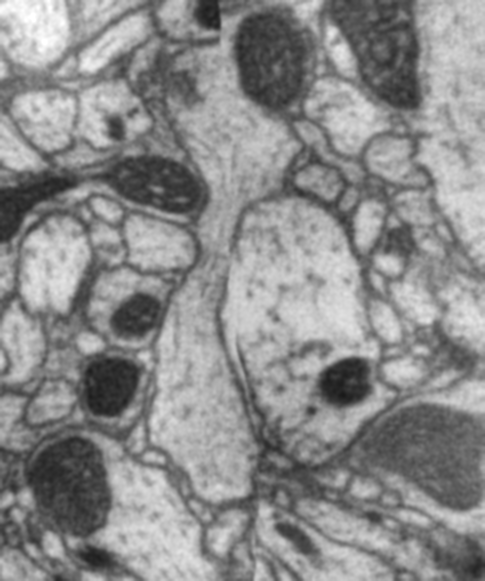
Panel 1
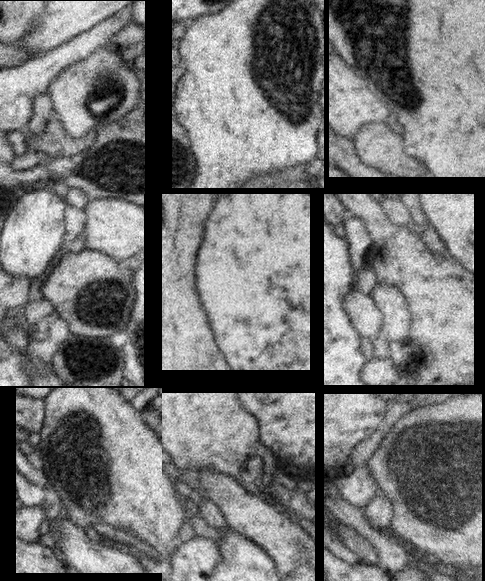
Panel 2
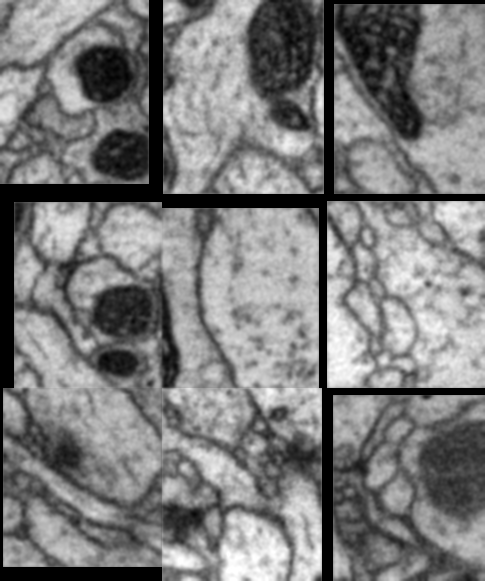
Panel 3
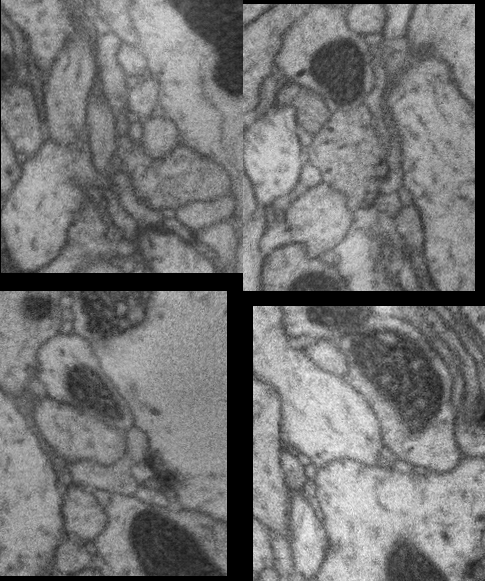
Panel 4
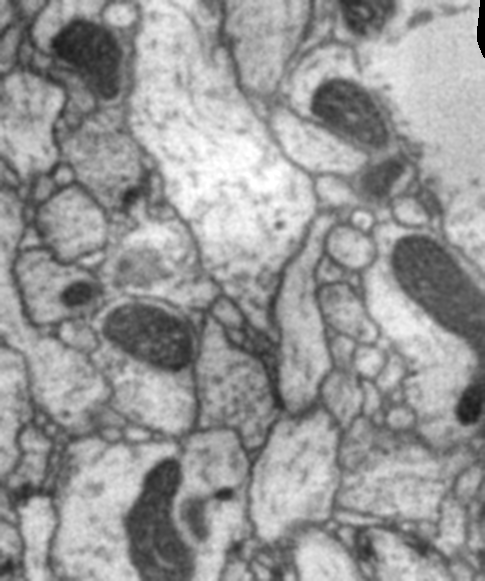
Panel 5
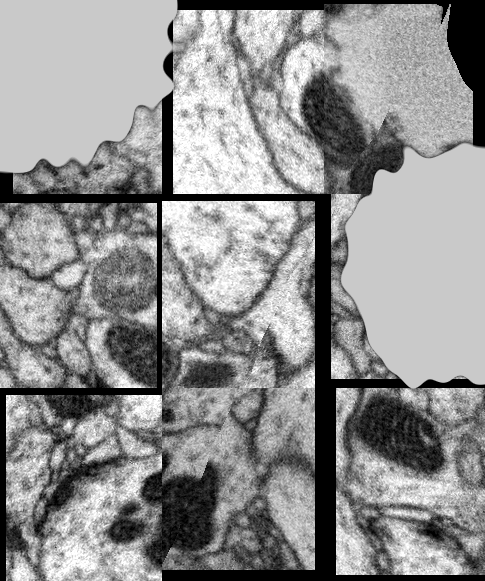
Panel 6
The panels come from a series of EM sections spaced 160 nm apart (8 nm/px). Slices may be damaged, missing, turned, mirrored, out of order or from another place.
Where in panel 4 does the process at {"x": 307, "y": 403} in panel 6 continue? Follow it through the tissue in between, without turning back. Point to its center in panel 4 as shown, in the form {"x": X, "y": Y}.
{"x": 35, "y": 220}

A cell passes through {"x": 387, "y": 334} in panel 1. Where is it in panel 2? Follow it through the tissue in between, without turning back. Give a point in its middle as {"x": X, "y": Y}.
{"x": 366, "y": 319}

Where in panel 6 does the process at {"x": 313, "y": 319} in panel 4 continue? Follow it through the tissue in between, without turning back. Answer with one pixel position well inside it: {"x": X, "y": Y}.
{"x": 34, "y": 309}

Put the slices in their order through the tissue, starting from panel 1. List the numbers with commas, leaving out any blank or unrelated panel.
1, 2, 3, 4, 5, 6

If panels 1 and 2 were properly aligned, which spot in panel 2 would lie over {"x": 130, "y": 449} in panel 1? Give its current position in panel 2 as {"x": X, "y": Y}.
{"x": 142, "y": 431}

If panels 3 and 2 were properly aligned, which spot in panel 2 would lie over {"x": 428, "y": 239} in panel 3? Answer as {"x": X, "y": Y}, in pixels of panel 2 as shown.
{"x": 414, "y": 229}

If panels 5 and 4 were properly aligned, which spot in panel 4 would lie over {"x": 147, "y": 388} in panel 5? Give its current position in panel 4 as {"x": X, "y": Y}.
{"x": 397, "y": 411}

